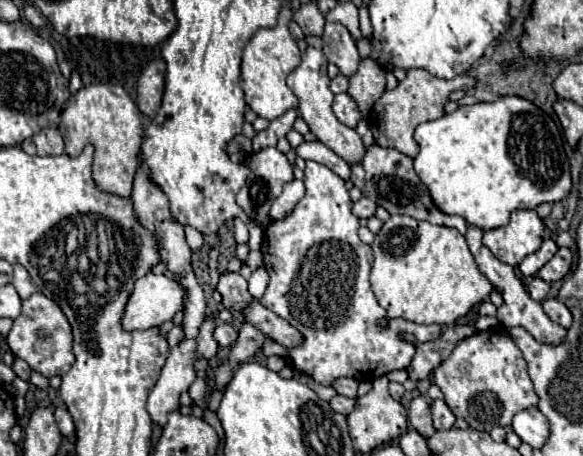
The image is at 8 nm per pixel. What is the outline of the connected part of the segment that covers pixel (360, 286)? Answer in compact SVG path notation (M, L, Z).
M307 161L303 173L305 173L303 183L307 189L303 199L293 207L293 211L287 217L271 221L265 227L261 245L263 263L271 281L265 295L259 301L267 309L275 311L279 317L289 321L303 335L303 343L289 349L289 365L321 385L331 385L339 377L353 377L357 381L375 381L377 377L389 371L409 367L415 355L415 345L403 341L401 335L411 333L419 343L423 343L437 339L441 335L441 325L417 325L407 319L393 319L389 321L387 329L377 327L377 319L385 317L385 309L377 303L369 285L373 251L357 235L359 219L351 213L353 203L349 199L345 181L339 175L335 175L329 167L323 167L321 163L315 161Z

